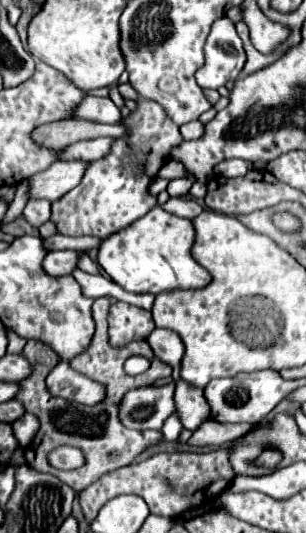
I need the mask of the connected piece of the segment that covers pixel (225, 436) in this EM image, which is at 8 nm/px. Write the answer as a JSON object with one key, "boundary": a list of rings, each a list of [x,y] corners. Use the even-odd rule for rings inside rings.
{"boundary":[[[208,419],[192,433],[192,437],[188,439],[188,445],[194,445],[194,447],[228,445],[228,443],[244,437],[250,429],[252,429],[252,425],[248,425],[248,423],[226,425],[226,423],[218,423],[214,419]]]}

